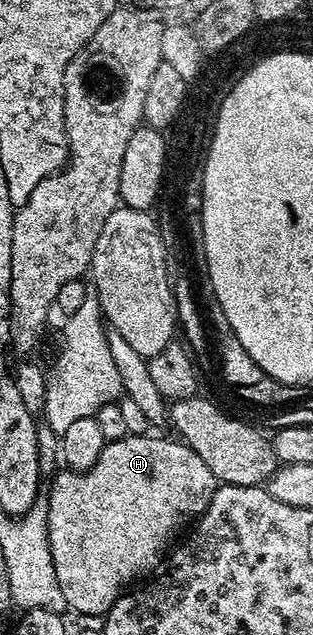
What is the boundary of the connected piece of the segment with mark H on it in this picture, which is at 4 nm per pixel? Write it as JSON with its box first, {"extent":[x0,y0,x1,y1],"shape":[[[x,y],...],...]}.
{"extent":[47,436,220,618],"shape":[[[154,436],[121,437],[107,444],[100,459],[90,469],[54,473],[48,496],[47,533],[52,563],[67,600],[67,610],[75,609],[86,617],[101,618],[123,593],[143,580],[141,577],[145,573],[153,574],[163,564],[168,553],[166,544],[209,507],[220,482],[212,475],[208,463],[204,463],[204,459],[200,459],[185,441]]]}

